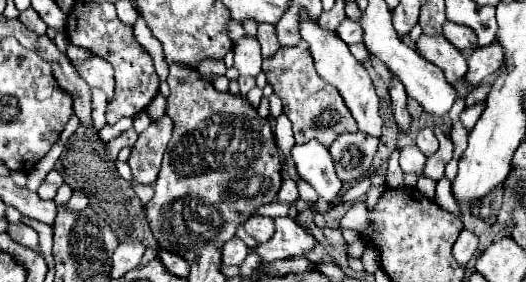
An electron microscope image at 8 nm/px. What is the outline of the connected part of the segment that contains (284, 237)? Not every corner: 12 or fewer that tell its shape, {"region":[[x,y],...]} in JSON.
{"region":[[275,217],[275,235],[261,243],[263,263],[305,255],[315,243],[291,217]]}

